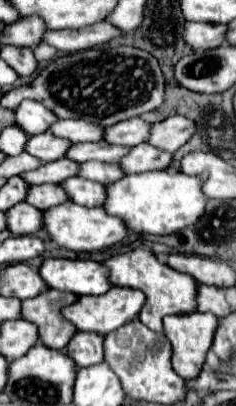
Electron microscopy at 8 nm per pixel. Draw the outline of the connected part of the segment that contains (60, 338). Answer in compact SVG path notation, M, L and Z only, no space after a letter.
M47 290L35 298L23 300L23 318L39 326L39 338L45 346L63 350L65 344L75 336L77 328L63 318L61 308L69 306L79 296L71 296L71 292Z

